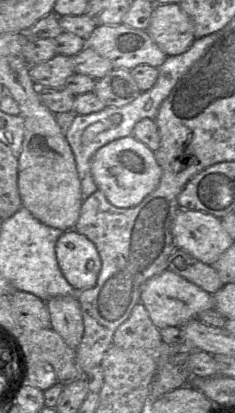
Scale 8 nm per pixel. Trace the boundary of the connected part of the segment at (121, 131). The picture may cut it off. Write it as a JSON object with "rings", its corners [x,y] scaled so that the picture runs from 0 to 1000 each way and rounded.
{"rings":[[[923,80],[830,94],[809,116],[745,136],[711,136],[668,165],[672,186],[634,218],[604,223],[570,245],[519,259],[447,259],[421,271],[370,278],[323,278],[315,271],[234,276],[247,303],[277,317],[277,334],[315,373],[323,409],[345,441],[349,482],[366,484],[417,460],[387,421],[387,387],[400,373],[443,351],[562,329],[574,300],[613,288],[660,288],[677,259],[711,237],[753,199],[817,165],[923,94]]]}

